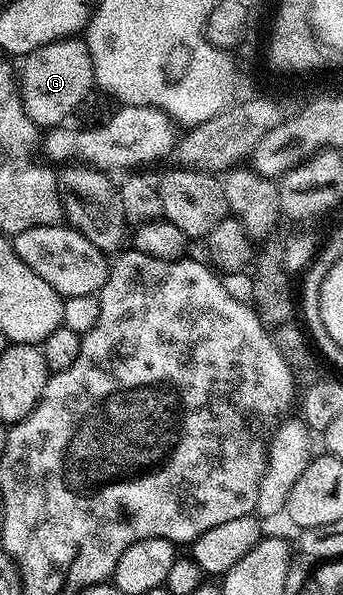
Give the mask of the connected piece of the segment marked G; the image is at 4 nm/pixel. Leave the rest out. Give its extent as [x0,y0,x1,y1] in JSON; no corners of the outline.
[17,36,95,128]

